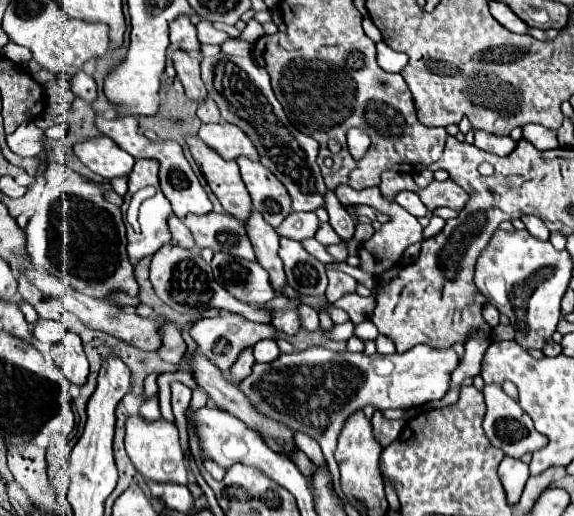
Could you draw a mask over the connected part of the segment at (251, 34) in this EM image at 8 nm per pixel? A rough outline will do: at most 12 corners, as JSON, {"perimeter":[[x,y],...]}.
{"perimeter":[[254,19],[247,22],[240,40],[255,44],[265,35],[262,24]]}

